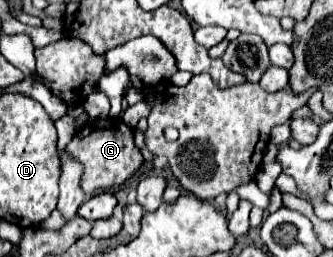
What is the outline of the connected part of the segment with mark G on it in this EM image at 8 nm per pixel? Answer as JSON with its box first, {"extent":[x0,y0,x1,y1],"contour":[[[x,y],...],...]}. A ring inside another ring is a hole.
{"extent":[65,117,143,195],"contour":[[[121,117],[93,119],[93,121],[85,123],[81,127],[81,131],[75,133],[75,137],[65,147],[65,151],[73,159],[79,159],[79,163],[83,163],[81,189],[85,195],[119,187],[143,165],[143,153],[135,145],[135,133]]]}

